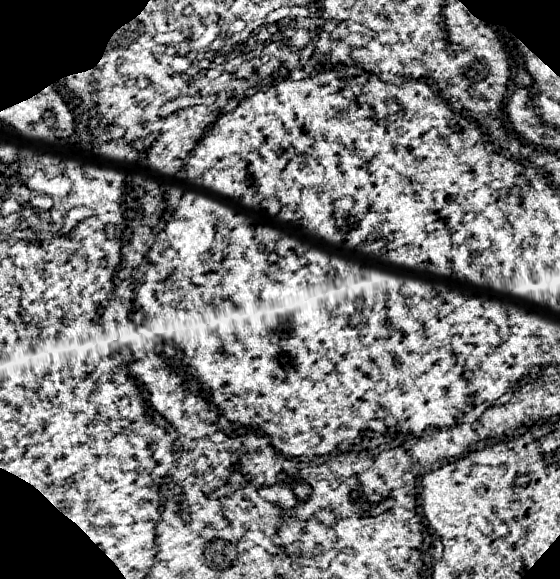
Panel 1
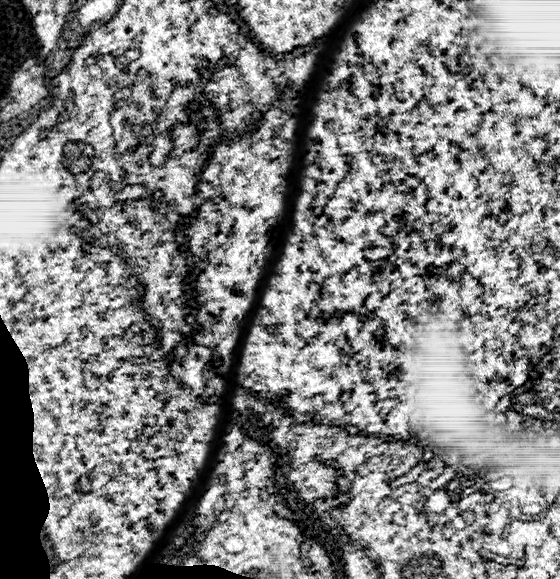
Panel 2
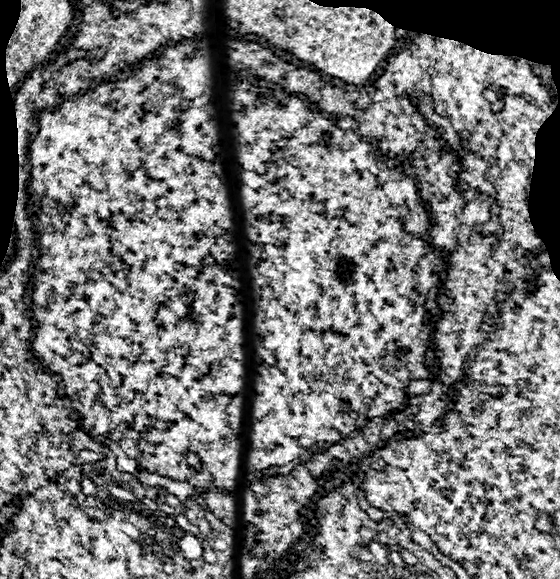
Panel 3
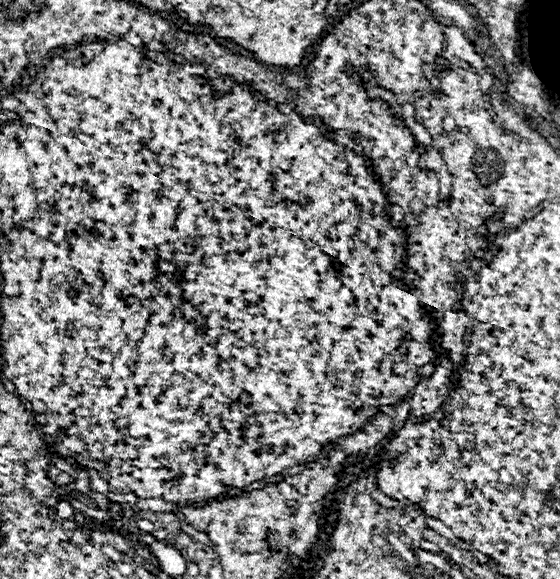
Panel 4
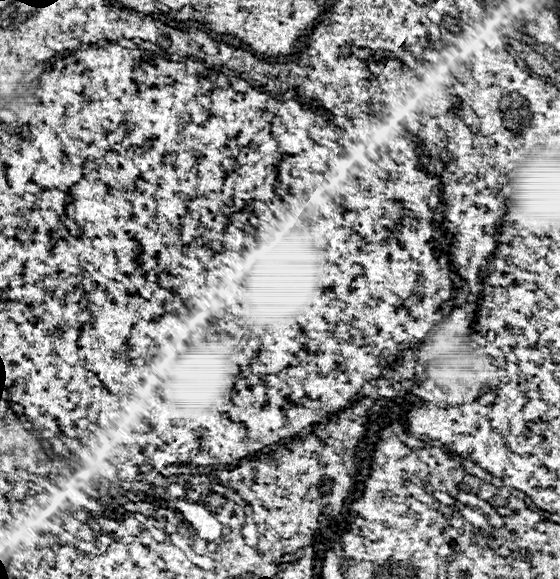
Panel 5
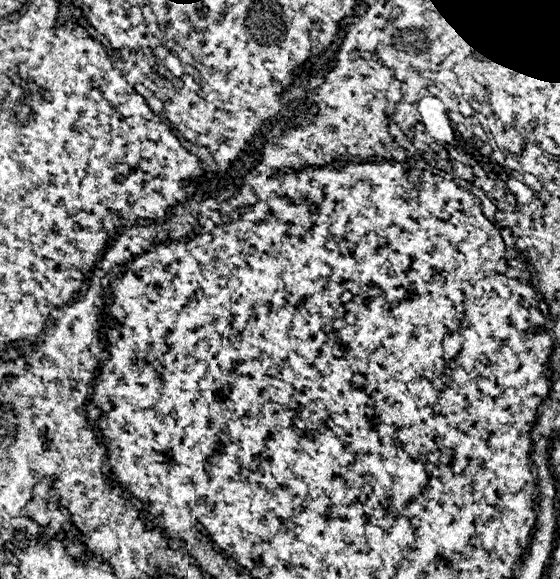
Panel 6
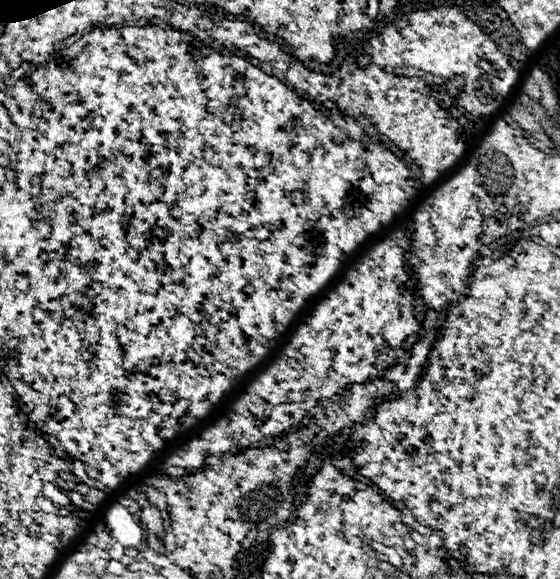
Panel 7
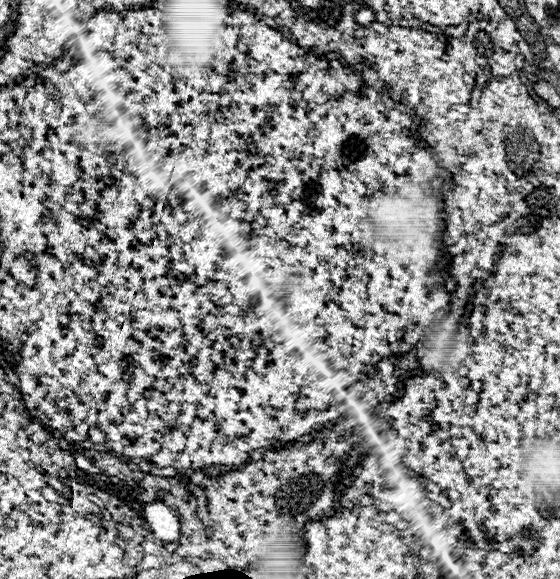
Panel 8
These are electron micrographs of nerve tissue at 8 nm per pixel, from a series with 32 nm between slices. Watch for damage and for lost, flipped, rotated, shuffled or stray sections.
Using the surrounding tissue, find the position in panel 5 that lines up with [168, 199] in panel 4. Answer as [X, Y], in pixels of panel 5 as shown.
[147, 192]

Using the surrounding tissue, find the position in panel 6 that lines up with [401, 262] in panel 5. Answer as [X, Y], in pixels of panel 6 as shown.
[158, 325]

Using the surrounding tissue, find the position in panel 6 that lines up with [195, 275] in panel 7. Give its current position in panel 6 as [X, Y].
[341, 377]

